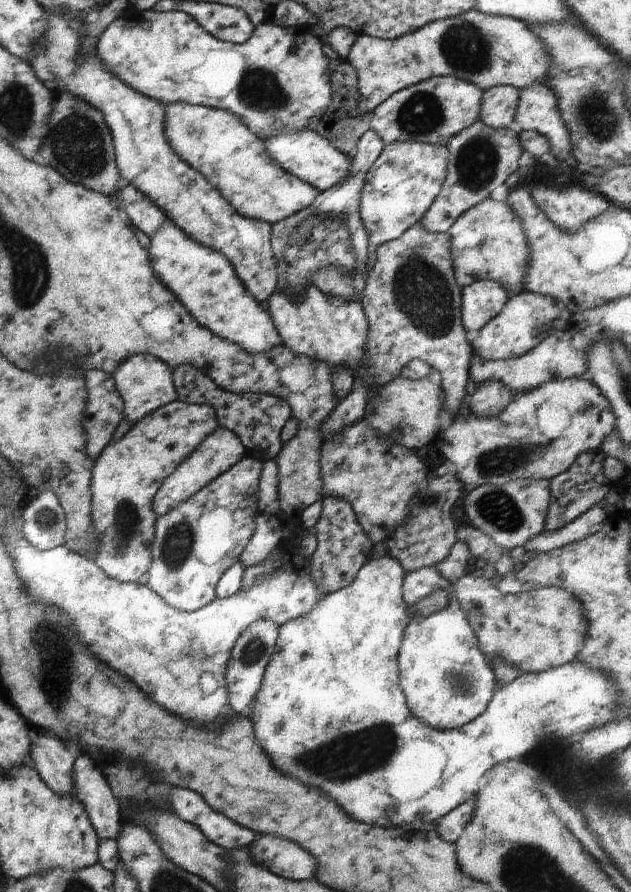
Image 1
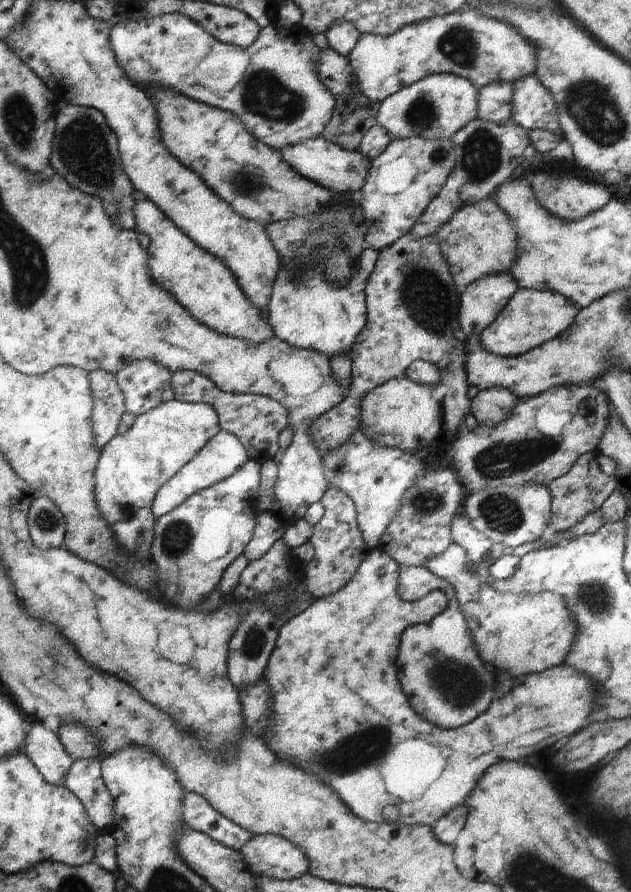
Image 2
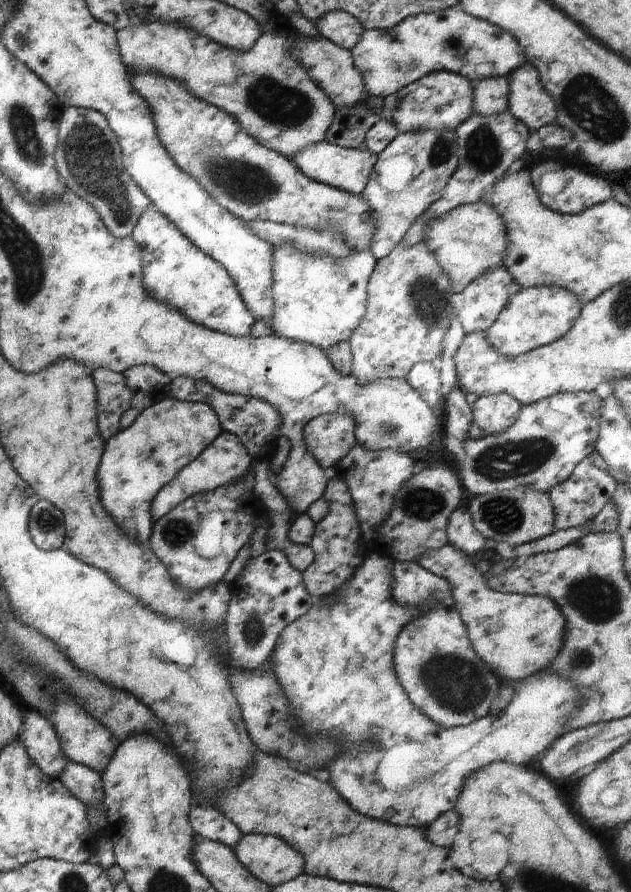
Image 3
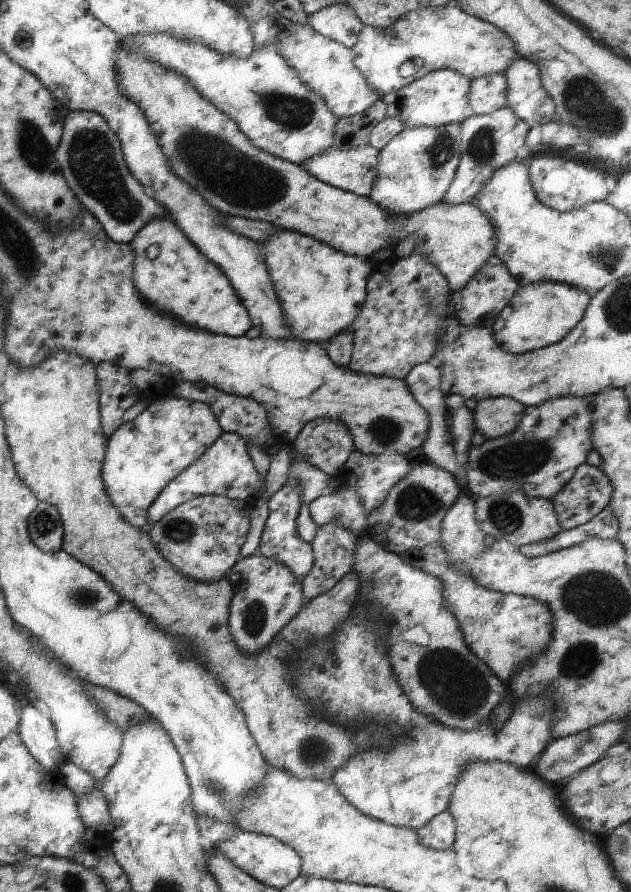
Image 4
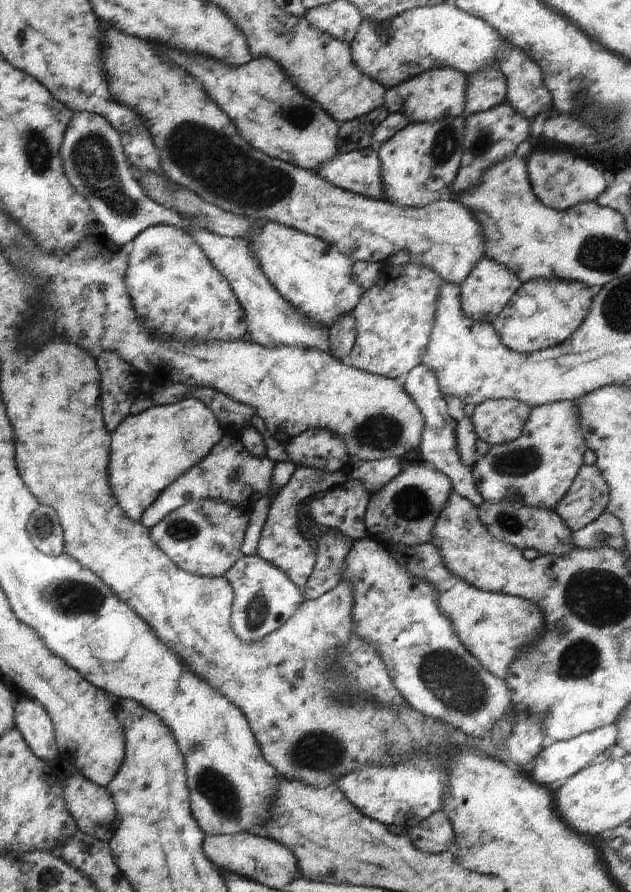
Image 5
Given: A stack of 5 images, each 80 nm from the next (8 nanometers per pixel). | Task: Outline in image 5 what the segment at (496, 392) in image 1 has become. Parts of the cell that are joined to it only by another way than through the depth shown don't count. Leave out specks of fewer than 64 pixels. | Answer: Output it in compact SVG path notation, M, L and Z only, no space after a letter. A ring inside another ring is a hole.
M489 399L474 406L470 421L476 438L489 445L515 440L529 418L530 408L515 399Z

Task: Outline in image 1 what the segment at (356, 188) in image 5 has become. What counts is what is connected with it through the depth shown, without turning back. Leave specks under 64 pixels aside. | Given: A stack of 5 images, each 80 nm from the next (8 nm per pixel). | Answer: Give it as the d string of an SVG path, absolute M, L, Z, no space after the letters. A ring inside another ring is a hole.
M314 130L279 131L267 139L261 139L266 153L284 171L315 187L326 191L342 181L350 171L351 158L333 148L333 145Z

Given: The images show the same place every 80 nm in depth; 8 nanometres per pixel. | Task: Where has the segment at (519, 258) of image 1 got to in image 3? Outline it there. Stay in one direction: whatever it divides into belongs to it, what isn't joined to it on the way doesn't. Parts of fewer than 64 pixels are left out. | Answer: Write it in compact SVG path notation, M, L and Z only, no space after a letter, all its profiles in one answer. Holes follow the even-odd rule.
M481 201L449 209L438 217L431 217L422 226L421 242L437 261L439 268L449 278L452 293L461 292L485 269L502 266L505 231L493 207Z

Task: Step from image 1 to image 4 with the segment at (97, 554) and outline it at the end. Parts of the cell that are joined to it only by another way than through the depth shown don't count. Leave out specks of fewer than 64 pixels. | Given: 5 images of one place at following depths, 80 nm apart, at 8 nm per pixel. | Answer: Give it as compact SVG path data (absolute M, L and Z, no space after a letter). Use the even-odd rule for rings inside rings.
M167 397L151 402L143 412L122 423L108 436L101 478L104 491L119 516L137 529L145 528L145 512L171 479L193 464L222 433L207 405Z

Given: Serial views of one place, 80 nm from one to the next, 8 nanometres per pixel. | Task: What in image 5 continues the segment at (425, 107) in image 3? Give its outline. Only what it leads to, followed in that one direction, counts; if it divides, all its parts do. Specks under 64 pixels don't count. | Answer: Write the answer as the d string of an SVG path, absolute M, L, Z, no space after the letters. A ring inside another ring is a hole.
M449 67L427 69L406 82L384 89L383 105L389 113L404 114L409 123L433 122L464 115L466 82L466 75Z

